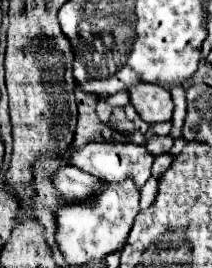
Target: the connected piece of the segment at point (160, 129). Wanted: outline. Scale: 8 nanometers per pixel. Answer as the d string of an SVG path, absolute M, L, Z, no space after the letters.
M171 121L152 125L144 137L144 145L153 137L153 135L167 136L170 133L171 127Z

